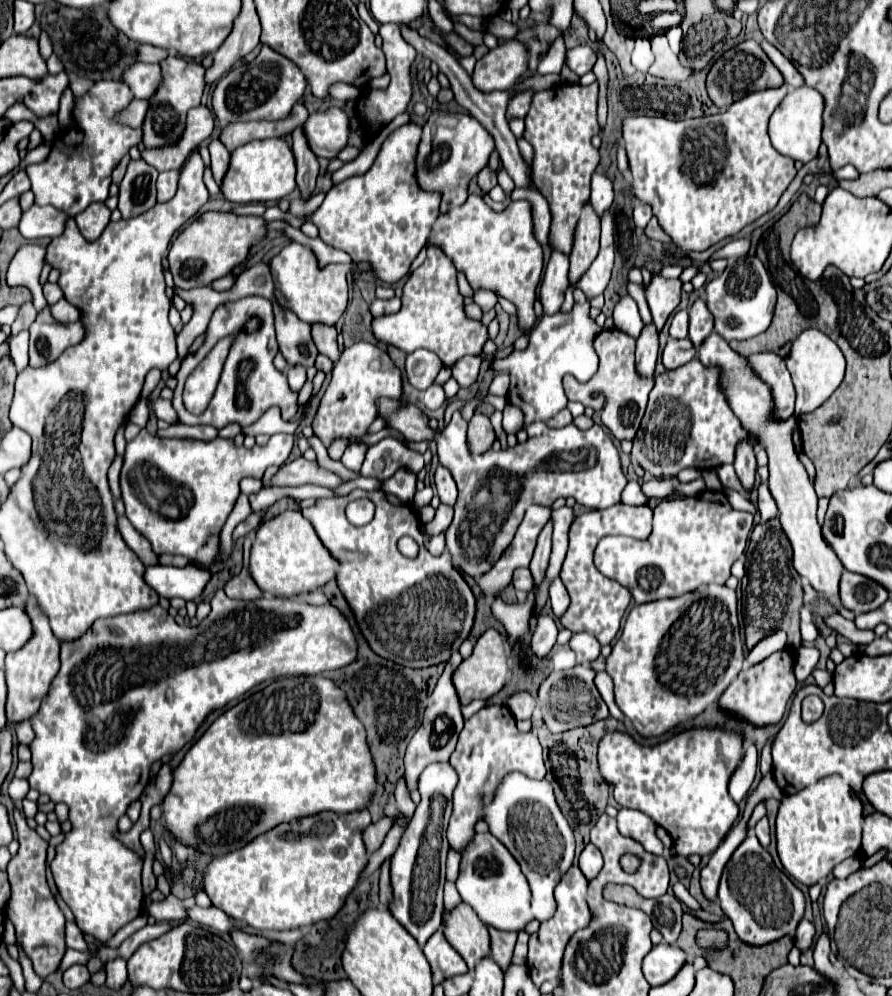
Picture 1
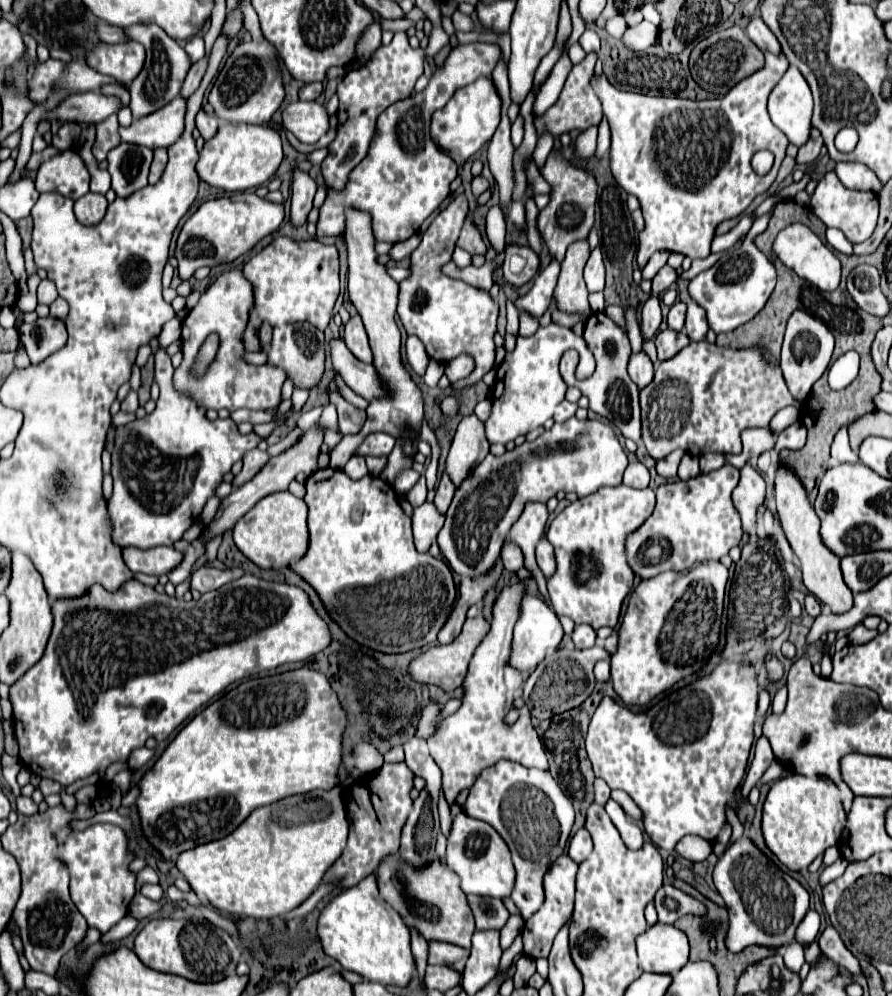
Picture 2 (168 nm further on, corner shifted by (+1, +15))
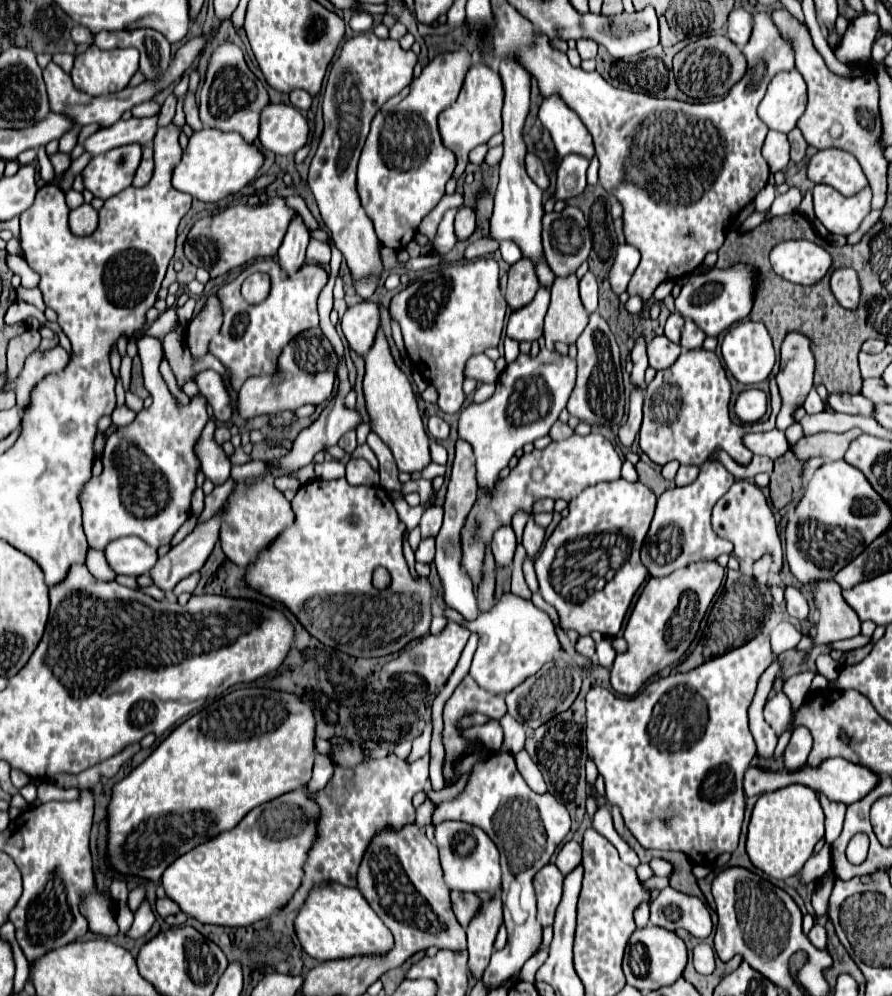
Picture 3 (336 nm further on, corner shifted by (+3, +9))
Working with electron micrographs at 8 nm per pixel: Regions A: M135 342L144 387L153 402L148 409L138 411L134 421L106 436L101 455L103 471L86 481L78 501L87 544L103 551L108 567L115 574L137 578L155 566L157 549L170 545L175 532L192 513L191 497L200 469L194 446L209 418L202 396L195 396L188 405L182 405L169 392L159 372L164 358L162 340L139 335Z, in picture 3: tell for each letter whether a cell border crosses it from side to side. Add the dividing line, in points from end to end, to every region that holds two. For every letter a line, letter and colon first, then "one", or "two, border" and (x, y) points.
A: two, border (156, 549), (139, 536), (128, 535), (112, 539), (103, 550)

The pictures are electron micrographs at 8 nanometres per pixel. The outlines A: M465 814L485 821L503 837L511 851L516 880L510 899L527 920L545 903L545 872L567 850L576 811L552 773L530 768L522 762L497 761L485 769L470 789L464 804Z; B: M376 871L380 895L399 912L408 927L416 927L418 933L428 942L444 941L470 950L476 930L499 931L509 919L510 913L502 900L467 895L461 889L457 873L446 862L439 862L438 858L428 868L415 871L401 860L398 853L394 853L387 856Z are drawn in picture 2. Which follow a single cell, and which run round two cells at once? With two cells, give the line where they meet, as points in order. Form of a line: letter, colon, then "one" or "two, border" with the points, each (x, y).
A: one
B: two, border (468, 895), (466, 901), (472, 912), (476, 929)

